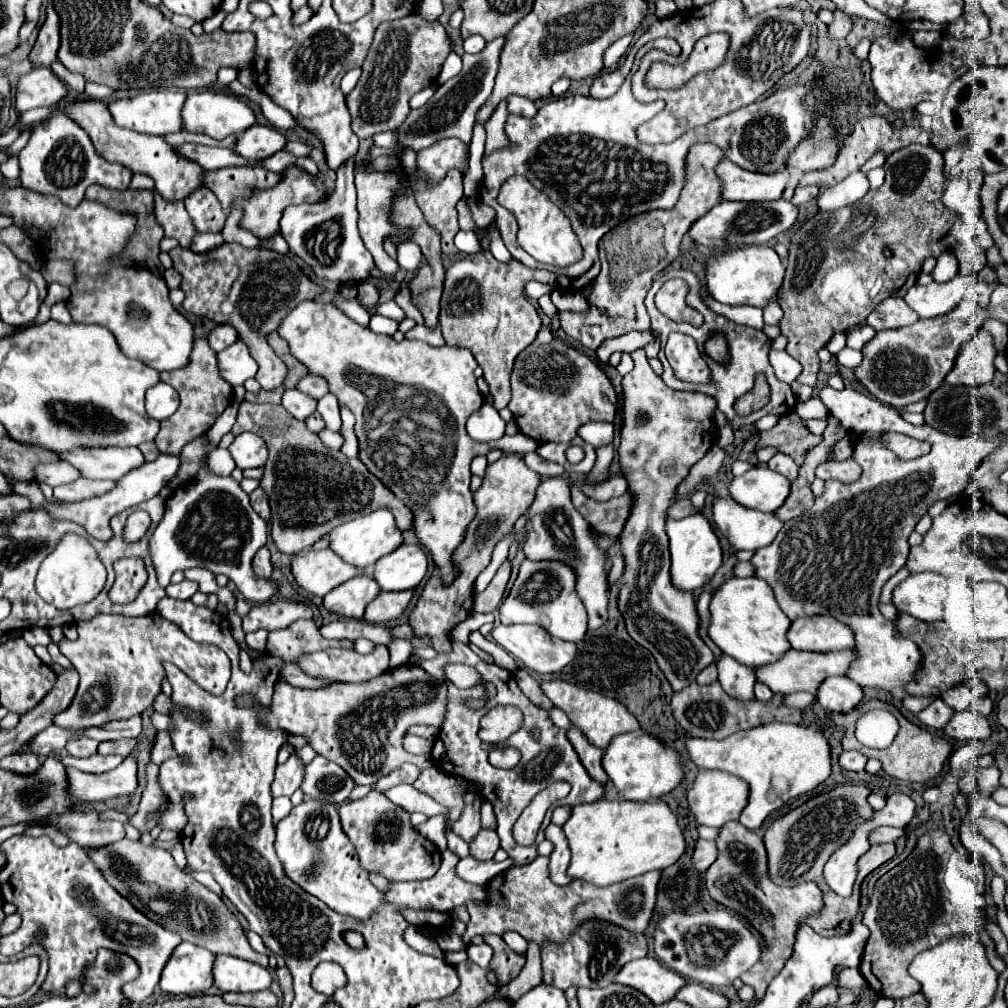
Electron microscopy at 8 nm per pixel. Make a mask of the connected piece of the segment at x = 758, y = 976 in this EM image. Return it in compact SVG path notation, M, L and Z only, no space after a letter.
M727 821L719 829L719 837L715 839L715 843L719 855L715 863L705 871L705 887L717 903L747 917L749 923L765 937L761 961L741 977L743 983L755 989L755 995L763 995L765 987L781 971L793 951L793 935L797 923L821 909L821 891L815 883L803 883L797 887L779 887L771 883L767 877L765 847L761 837L741 827L739 821Z

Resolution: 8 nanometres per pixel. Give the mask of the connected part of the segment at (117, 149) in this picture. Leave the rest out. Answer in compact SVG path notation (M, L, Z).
M73 101L63 107L63 113L87 131L87 135L91 137L91 141L95 145L95 151L103 159L121 163L135 173L151 175L155 179L155 187L163 199L167 199L167 201L185 199L191 191L195 191L201 185L203 169L197 163L191 163L191 161L185 161L183 157L179 157L173 151L173 147L167 145L157 135L145 135L145 133L135 133L135 131L117 127L113 123L113 117L109 115L109 109L105 103L101 103L101 101Z

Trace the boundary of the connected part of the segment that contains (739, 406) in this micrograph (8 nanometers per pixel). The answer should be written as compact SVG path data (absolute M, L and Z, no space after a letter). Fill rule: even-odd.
M757 375L755 377L755 387L751 393L743 395L737 403L735 403L735 411L739 415L747 415L751 411L757 411L761 409L763 405L767 405L769 401L769 383L765 379L765 375Z

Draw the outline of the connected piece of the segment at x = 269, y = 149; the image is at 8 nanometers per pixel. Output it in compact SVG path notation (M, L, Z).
M253 125L237 137L237 141L233 145L233 151L239 157L247 159L249 163L255 163L259 159L267 159L273 153L281 151L285 143L287 143L285 135L279 133L277 129L267 127L267 125L265 127L263 125Z

